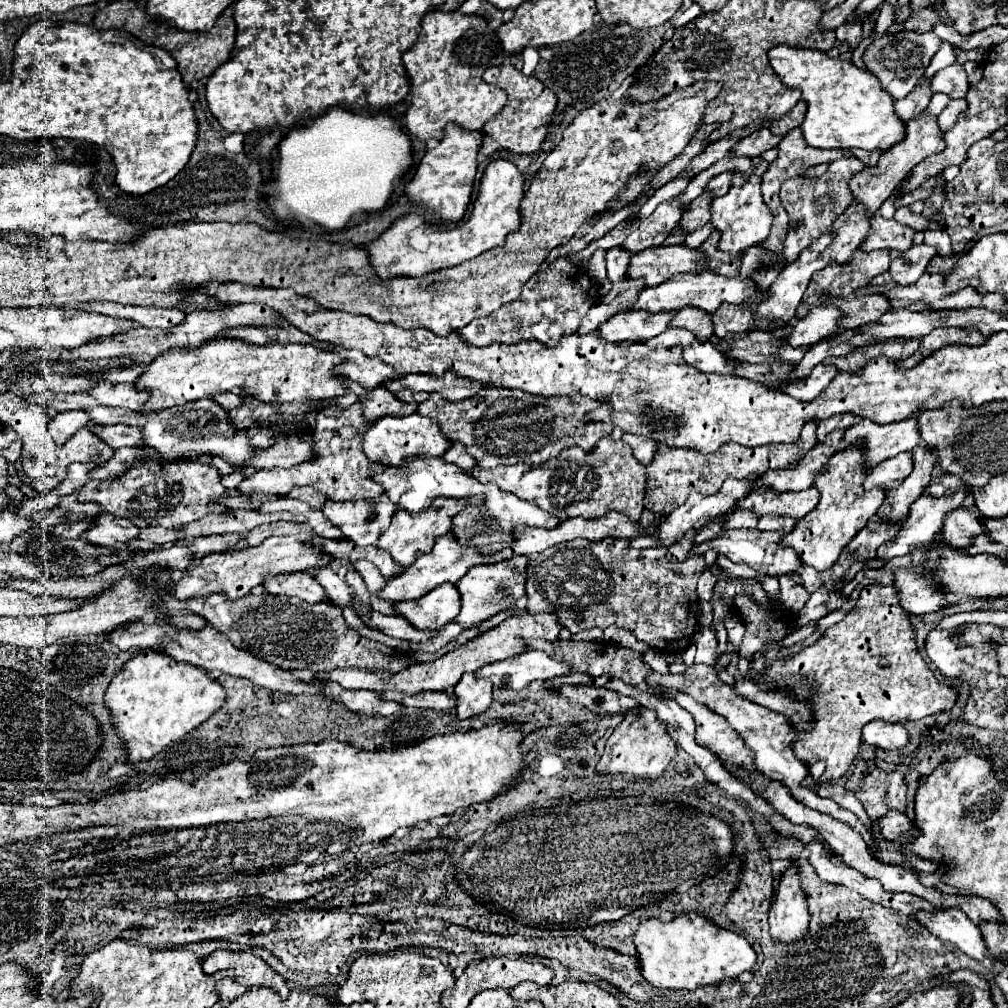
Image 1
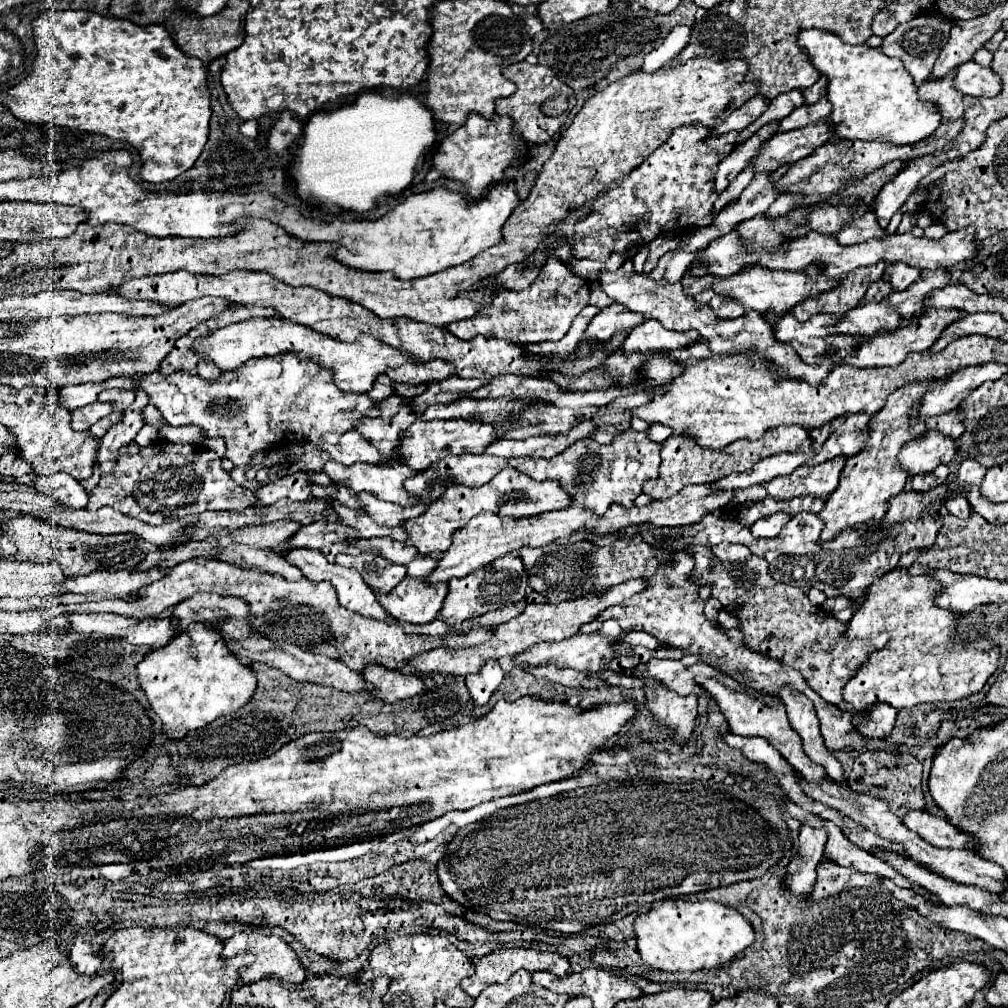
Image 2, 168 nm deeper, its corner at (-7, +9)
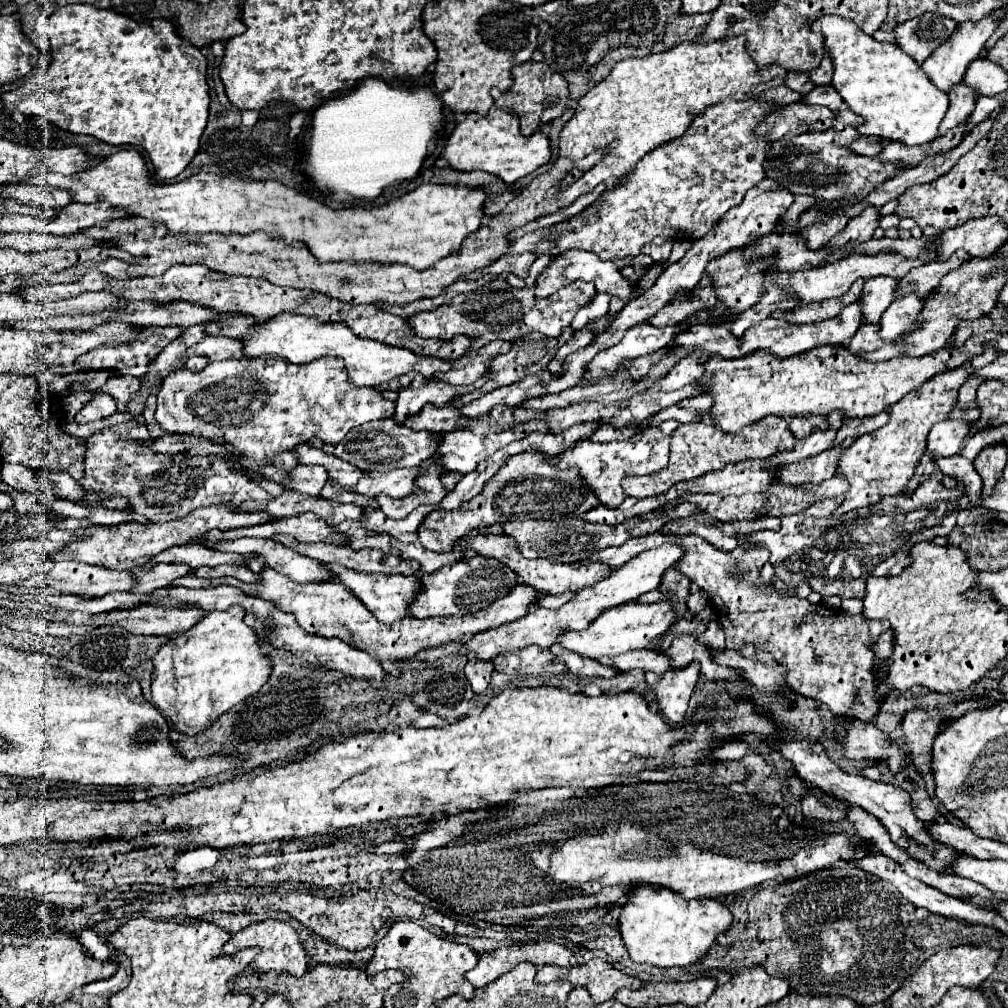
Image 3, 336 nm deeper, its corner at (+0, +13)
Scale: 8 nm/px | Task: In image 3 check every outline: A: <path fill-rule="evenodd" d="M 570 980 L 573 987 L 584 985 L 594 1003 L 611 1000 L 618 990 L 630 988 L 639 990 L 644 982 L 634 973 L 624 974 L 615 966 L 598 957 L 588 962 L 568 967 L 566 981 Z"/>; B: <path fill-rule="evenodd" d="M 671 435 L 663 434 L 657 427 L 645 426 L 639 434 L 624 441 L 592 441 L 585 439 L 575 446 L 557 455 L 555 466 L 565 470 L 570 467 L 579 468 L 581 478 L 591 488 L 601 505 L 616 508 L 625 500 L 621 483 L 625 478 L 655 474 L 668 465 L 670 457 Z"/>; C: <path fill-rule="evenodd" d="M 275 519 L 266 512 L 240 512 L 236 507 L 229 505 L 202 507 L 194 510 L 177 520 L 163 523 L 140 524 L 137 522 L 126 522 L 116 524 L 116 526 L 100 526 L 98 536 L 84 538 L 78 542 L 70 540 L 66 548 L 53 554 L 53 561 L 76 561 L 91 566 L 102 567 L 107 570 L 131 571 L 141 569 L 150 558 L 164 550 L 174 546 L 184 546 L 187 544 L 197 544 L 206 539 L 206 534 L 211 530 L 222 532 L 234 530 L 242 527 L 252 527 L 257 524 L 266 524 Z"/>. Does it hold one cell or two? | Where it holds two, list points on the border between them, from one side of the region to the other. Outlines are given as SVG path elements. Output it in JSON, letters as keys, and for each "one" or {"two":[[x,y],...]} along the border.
{"A":"one","B":"one","C":"one"}

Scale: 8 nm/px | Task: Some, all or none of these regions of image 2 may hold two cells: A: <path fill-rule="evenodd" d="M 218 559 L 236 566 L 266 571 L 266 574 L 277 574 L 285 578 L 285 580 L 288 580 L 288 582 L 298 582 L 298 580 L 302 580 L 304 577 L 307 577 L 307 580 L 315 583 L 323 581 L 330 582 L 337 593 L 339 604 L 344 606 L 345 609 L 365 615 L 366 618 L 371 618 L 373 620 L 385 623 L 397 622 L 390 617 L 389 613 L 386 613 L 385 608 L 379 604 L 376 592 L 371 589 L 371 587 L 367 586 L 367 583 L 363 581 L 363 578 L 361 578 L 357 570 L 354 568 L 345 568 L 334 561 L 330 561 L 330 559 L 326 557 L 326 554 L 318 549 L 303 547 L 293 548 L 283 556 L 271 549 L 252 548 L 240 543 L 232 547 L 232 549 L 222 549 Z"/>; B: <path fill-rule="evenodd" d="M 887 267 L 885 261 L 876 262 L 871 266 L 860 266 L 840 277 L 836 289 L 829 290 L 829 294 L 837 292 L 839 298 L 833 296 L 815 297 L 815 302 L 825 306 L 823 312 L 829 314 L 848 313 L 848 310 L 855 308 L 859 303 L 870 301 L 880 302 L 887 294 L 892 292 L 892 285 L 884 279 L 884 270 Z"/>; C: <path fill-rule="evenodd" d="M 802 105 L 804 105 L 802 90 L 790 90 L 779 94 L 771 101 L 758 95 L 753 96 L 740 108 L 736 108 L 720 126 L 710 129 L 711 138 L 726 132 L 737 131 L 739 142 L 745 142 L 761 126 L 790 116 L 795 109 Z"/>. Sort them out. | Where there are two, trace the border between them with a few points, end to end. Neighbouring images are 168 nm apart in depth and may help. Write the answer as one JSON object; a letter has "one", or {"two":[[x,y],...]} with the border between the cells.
{"A":{"two":[[283,557],[294,564],[304,576]]},"B":{"two":[[883,277],[876,279],[868,286],[861,298],[862,302]]},"C":{"two":[[770,101],[766,108],[739,133]]}}

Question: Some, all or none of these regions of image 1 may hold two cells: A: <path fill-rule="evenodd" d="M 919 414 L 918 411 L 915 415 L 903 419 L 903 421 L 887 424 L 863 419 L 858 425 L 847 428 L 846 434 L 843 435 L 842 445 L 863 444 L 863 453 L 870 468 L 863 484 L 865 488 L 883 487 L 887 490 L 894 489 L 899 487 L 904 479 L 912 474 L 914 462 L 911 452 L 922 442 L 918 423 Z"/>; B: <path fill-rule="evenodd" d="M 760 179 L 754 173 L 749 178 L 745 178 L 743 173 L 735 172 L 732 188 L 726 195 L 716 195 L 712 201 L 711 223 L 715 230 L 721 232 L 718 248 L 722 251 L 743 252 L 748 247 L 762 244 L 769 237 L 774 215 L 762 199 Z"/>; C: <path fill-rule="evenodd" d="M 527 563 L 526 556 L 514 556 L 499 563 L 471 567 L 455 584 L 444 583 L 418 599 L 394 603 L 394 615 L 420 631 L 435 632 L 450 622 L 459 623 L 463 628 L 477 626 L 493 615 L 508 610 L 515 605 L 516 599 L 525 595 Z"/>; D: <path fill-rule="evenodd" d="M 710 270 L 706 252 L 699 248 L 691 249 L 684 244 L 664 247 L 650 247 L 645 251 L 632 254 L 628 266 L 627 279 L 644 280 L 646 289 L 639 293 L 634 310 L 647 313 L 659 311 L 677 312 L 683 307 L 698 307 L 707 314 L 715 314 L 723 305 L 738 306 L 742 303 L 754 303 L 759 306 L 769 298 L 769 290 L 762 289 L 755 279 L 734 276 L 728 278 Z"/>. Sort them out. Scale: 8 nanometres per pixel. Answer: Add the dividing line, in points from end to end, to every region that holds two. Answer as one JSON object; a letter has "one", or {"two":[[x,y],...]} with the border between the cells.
{"A":{"two":[[910,452],[908,450],[901,450],[894,456],[880,461],[870,469]]},"B":"one","C":{"two":[[455,584],[455,588],[460,596],[460,608],[453,619],[454,621]]},"D":{"two":[[708,270],[696,274],[681,273],[655,286],[646,286]]}}

